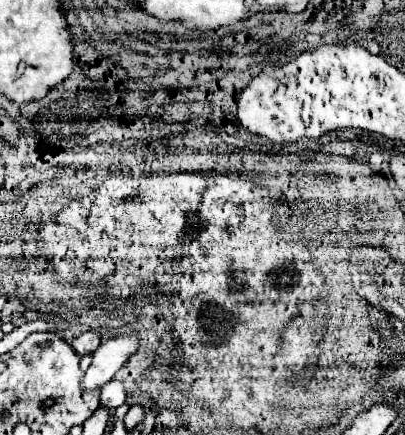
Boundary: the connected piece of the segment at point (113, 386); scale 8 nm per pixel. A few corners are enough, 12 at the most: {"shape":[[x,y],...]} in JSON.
{"shape":[[111,379],[101,387],[99,403],[117,409],[125,403],[125,385]]}

